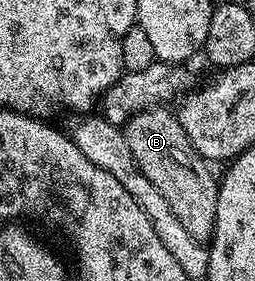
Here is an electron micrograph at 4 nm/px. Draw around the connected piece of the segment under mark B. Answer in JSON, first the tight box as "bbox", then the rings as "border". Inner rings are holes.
{"bbox":[124,106,219,241],"border":[[[166,106],[145,108],[125,124],[124,131],[128,150],[132,150],[132,158],[136,158],[136,166],[144,178],[164,194],[168,206],[172,206],[172,214],[176,214],[184,230],[188,230],[192,238],[209,241],[214,235],[219,177],[210,173],[211,165],[192,146],[177,115]]]}

